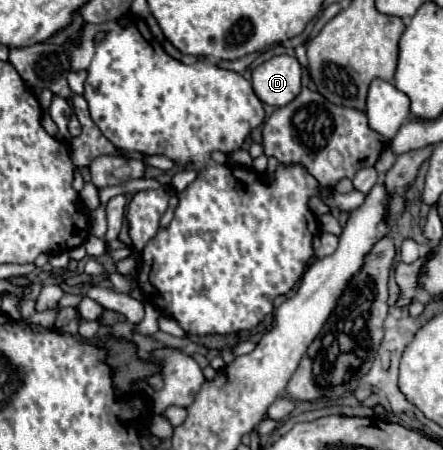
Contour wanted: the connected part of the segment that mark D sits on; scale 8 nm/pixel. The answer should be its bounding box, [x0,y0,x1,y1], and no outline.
[252,57,302,107]

